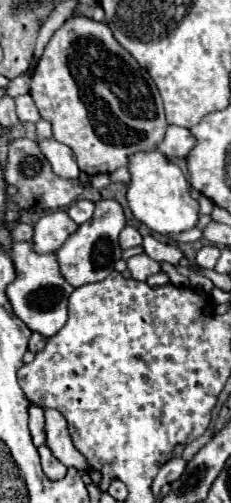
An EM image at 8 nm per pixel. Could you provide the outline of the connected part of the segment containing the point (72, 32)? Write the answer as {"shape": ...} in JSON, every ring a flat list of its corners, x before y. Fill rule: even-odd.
{"shape":[[70,16,46,44,32,74,32,98,40,116,52,124,54,138,72,148,80,170,88,176,110,174,126,166,132,152,156,148,168,128,162,96,150,74,116,42,106,22,96,22,86,16]]}

